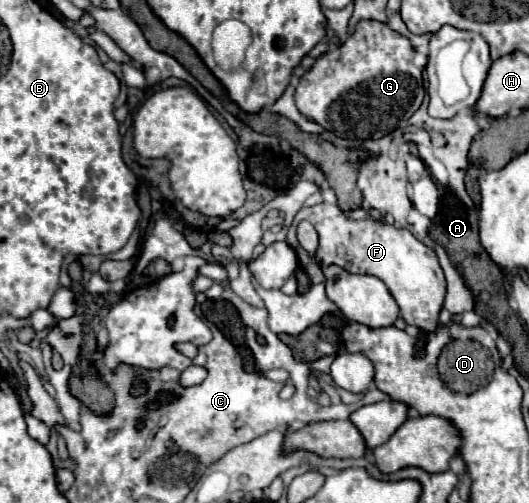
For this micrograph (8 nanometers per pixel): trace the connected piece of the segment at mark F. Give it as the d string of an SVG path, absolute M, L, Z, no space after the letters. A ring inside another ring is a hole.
M320 203L314 207L304 207L294 217L294 223L288 229L286 239L298 253L298 261L304 267L304 271L310 275L312 283L324 283L322 269L326 265L338 265L348 273L354 275L374 275L386 283L392 297L396 299L400 307L400 315L406 319L408 325L418 325L422 331L432 333L438 325L438 313L444 303L446 295L446 283L444 283L444 271L436 259L436 253L418 241L412 231L398 229L384 219L348 219L348 215L332 203ZM300 221L310 221L318 235L320 245L316 257L310 259L308 251L304 251L296 241L296 227Z

